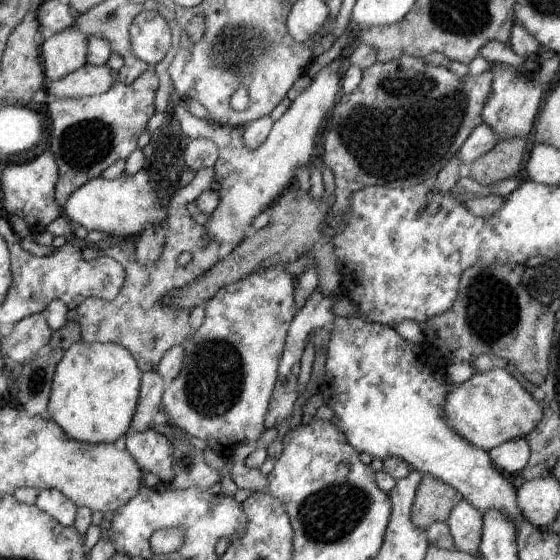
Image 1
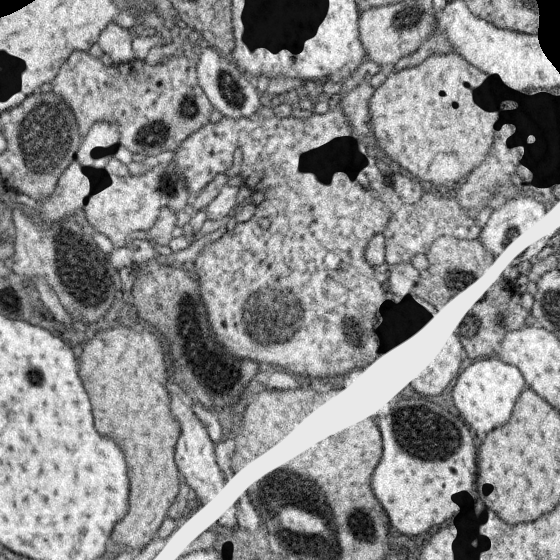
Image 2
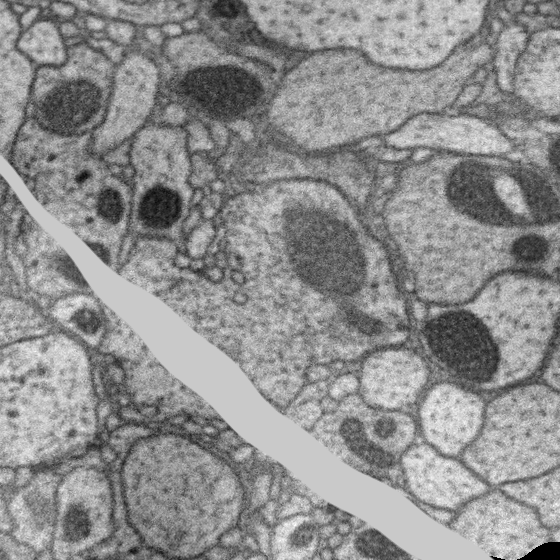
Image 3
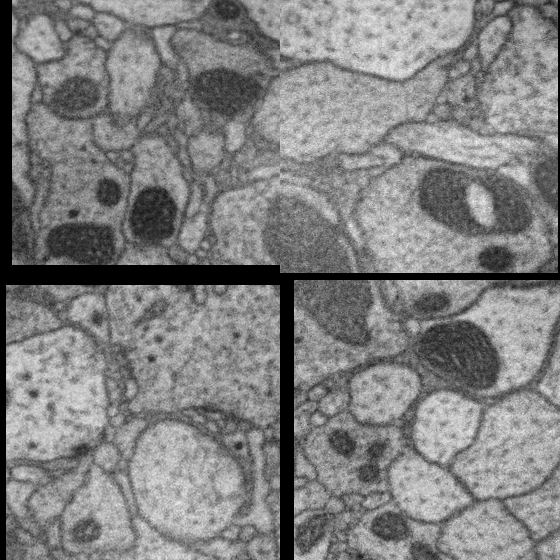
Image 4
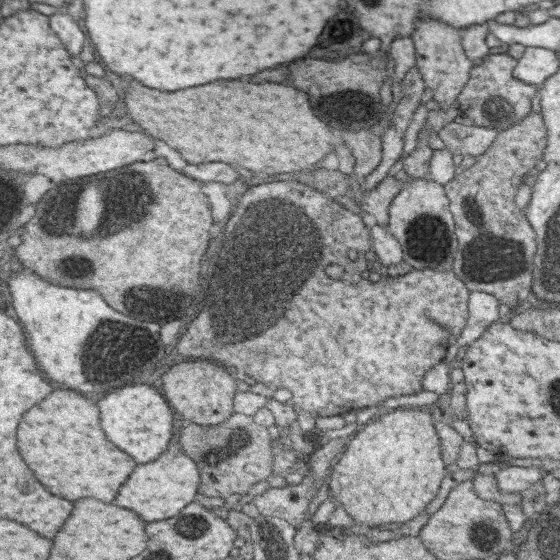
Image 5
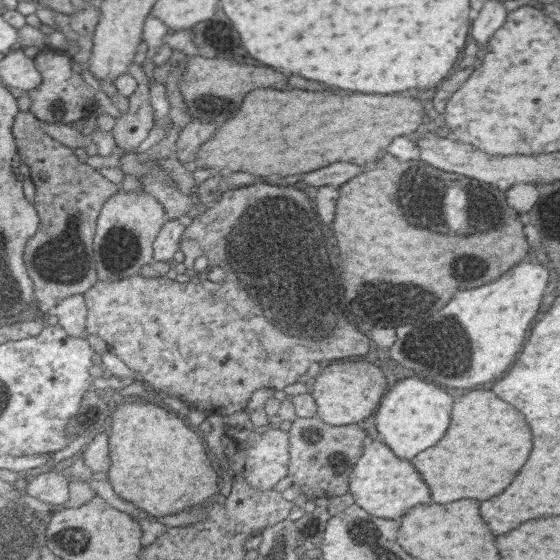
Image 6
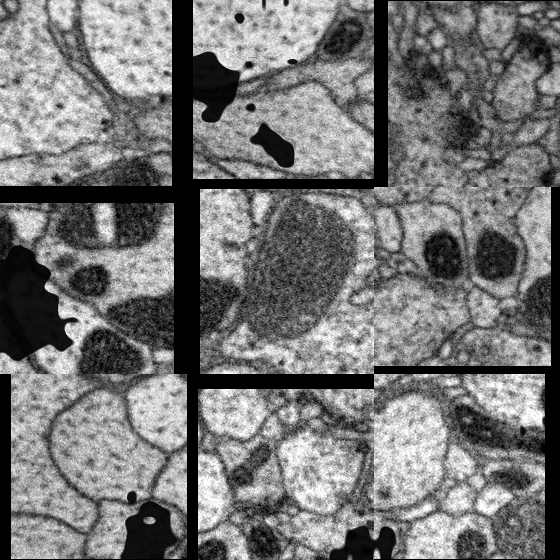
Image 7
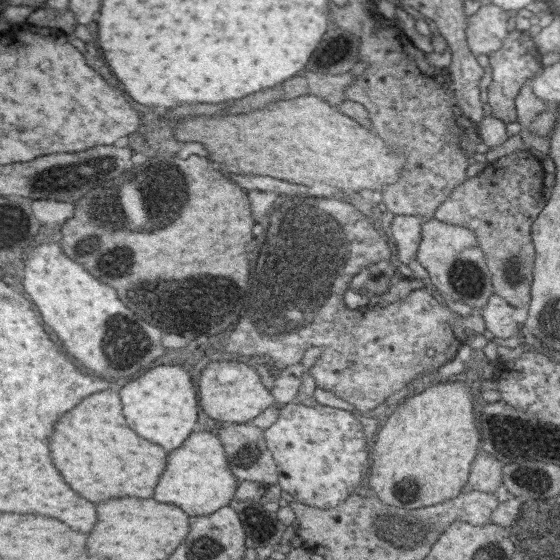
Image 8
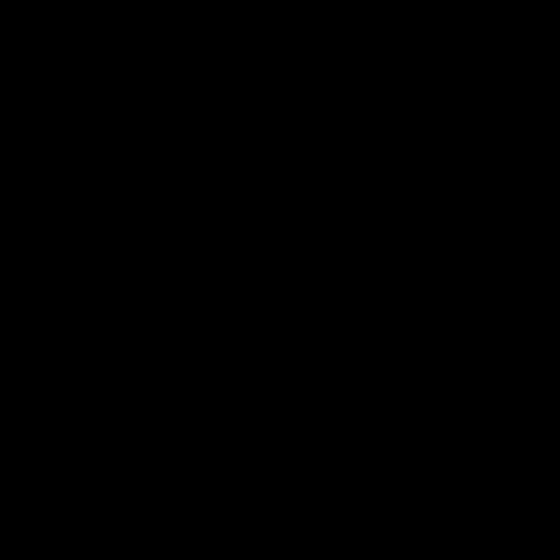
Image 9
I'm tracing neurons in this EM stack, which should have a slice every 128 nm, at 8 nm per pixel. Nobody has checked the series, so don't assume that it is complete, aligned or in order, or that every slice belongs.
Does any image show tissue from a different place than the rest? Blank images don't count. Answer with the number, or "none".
1

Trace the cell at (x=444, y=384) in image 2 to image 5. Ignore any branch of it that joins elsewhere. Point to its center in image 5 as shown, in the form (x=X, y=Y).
(x=203, y=393)

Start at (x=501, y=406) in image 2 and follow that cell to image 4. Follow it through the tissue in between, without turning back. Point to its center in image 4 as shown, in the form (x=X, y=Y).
(x=444, y=425)

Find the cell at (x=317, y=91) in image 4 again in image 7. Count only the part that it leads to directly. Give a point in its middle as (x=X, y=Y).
(x=301, y=131)

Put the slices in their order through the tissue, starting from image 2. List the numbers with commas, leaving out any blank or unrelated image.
2, 3, 4, 5, 6, 7, 8

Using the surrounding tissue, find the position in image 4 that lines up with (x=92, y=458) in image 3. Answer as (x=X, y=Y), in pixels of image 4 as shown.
(x=107, y=450)

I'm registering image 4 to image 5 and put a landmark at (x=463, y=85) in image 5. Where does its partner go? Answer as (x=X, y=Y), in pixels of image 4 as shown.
(x=107, y=69)

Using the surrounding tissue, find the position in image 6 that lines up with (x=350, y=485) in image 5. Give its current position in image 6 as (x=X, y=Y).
(x=209, y=485)

